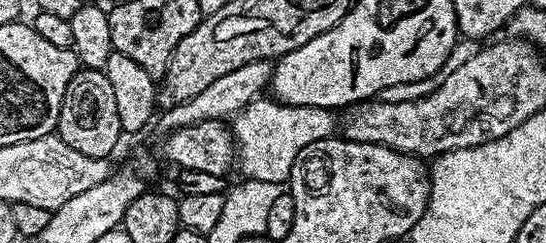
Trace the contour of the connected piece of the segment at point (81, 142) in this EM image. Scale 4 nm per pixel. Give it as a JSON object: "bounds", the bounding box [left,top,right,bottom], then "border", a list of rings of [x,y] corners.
{"bounds":[56,69,124,158],"border":[[[79,69],[64,89],[64,101],[60,105],[60,117],[56,134],[85,157],[107,158],[113,156],[118,147],[118,138],[124,135],[120,125],[120,113],[116,109],[116,96],[108,82],[105,70],[88,71]]]}

